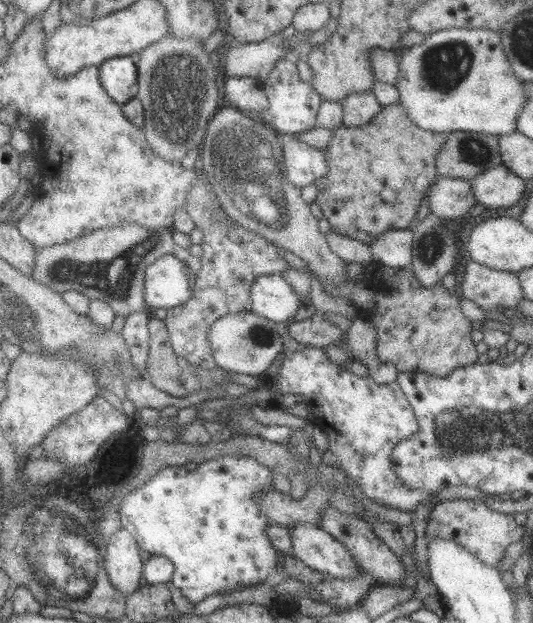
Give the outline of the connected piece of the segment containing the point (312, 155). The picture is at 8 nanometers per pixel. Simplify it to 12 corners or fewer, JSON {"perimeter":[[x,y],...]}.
{"perimeter":[[279,135],[288,181],[299,188],[328,173],[322,149]]}

